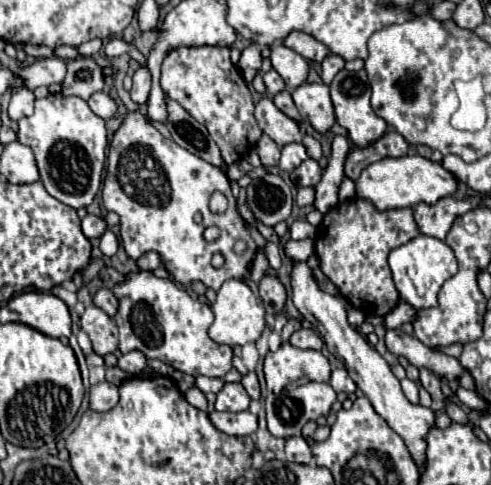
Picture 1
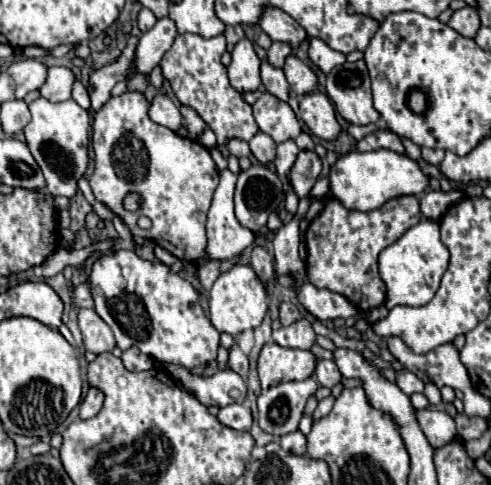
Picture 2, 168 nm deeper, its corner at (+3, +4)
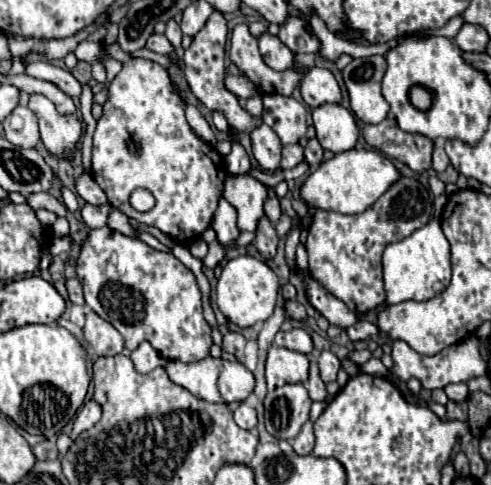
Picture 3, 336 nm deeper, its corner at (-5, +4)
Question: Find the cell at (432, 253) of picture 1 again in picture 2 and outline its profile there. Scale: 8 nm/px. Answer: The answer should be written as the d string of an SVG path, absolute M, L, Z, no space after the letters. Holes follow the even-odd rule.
M422 218L416 226L412 226L402 238L398 238L392 246L380 252L380 276L386 284L386 308L394 308L398 304L406 306L424 306L432 300L440 286L440 278L448 268L450 252L440 240L440 230L436 222L428 222Z

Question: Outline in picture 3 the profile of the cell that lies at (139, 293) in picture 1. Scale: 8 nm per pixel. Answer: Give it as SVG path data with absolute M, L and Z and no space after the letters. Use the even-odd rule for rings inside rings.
M102 226L98 230L90 230L88 238L84 240L76 260L76 274L84 288L86 306L124 336L128 350L136 350L138 344L146 340L170 360L196 362L210 354L212 336L208 322L202 318L202 292L198 288L196 276L174 254L158 252L140 238L130 238L118 230L112 230L110 226Z

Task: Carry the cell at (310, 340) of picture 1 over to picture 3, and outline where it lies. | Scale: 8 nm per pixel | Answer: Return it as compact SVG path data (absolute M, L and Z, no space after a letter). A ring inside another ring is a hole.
M292 328L290 332L278 332L274 338L274 344L294 352L302 352L302 354L312 352L312 340L302 328Z

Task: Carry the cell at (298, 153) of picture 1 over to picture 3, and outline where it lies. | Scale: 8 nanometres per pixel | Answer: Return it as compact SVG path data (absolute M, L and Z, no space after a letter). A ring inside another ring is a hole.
M292 144L292 146L282 148L282 168L284 170L294 168L302 160L304 160L304 156L302 156L302 146L300 144Z

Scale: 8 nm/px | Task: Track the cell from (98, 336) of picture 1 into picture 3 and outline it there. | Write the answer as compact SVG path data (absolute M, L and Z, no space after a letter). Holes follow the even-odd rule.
M86 310L84 340L94 348L98 356L114 356L124 348L122 334L110 322L104 322L98 314L92 314L92 310Z

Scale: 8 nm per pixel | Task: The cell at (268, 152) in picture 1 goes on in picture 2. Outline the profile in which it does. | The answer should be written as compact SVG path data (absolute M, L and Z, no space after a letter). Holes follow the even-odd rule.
M258 132L258 134L250 140L250 150L252 150L252 154L256 156L258 162L268 164L268 162L272 162L274 156L276 156L276 142L274 142L268 134Z

